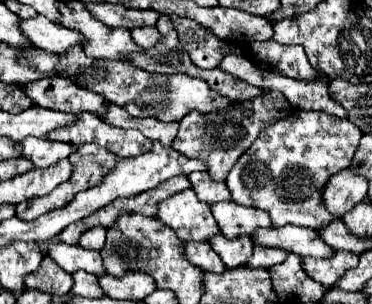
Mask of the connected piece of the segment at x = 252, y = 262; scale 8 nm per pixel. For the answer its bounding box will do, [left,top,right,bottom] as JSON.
[247,246,287,268]

